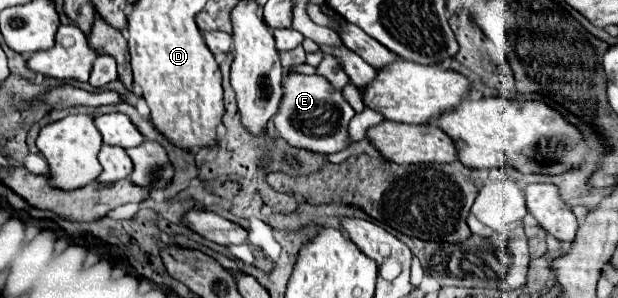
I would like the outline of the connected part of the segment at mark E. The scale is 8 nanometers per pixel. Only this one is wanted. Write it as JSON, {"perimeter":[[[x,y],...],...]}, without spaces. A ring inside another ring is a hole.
{"perimeter":[[[289,74],[283,78],[283,100],[275,114],[275,128],[291,146],[307,148],[313,152],[333,154],[349,146],[349,122],[355,116],[351,104],[343,98],[341,90],[333,90],[319,74]]]}

